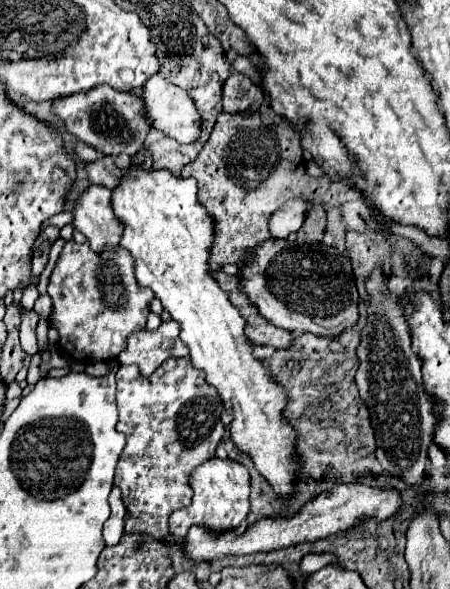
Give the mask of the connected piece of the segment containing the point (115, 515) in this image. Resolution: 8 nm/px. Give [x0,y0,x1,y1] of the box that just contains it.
[104,487,126,545]

